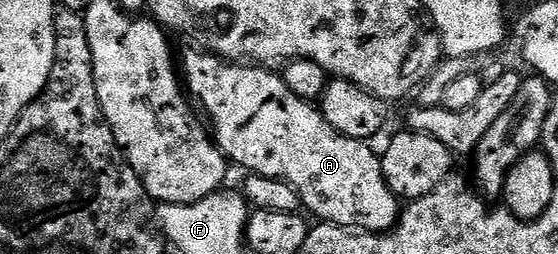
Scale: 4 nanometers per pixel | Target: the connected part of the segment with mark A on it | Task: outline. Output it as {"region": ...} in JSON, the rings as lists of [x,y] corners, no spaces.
{"region":[[[193,48],[197,50],[189,50],[185,54],[185,70],[183,66],[183,82],[187,87],[188,93],[201,101],[203,109],[209,113],[209,118],[213,121],[211,125],[211,134],[215,139],[218,148],[225,154],[226,159],[230,163],[239,165],[249,174],[258,174],[259,176],[267,176],[268,178],[278,178],[284,182],[290,182],[297,189],[297,194],[301,197],[302,207],[317,217],[325,224],[335,226],[348,226],[356,228],[362,232],[384,232],[392,230],[396,227],[399,217],[399,199],[397,195],[391,192],[391,188],[387,184],[387,180],[383,176],[383,168],[381,167],[381,159],[378,151],[373,151],[368,141],[359,138],[349,138],[345,134],[340,134],[337,129],[329,123],[321,114],[320,109],[314,103],[305,102],[299,96],[295,96],[295,92],[291,92],[291,88],[287,88],[284,77],[280,73],[274,72],[272,69],[266,68],[260,64],[230,64],[226,59],[212,53],[206,52],[201,48]]]}

